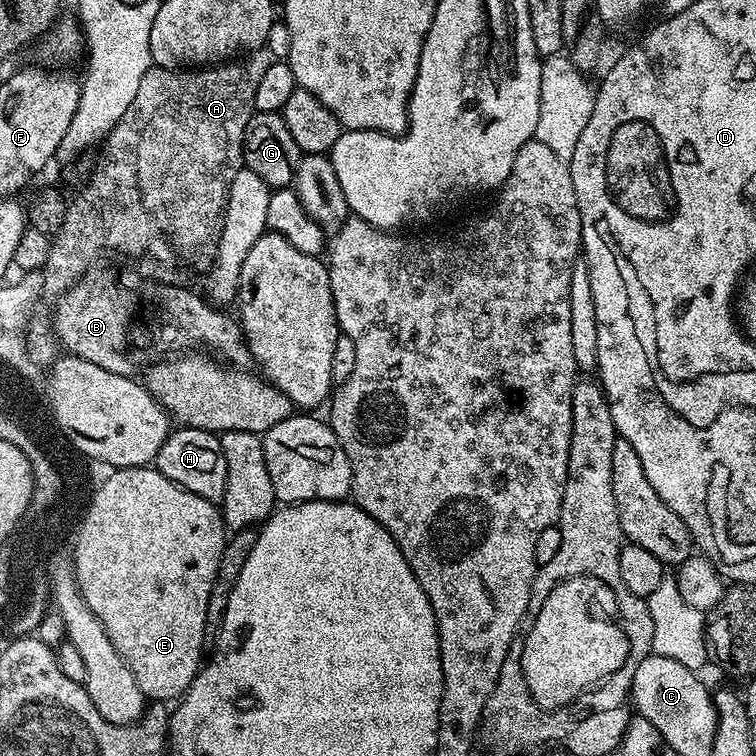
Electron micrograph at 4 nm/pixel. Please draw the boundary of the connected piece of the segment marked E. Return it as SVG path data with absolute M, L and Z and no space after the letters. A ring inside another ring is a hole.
M141 466L139 468L118 468L107 473L109 476L101 482L100 486L93 491L94 502L86 510L84 530L75 534L76 560L74 559L74 571L76 584L80 593L84 595L86 606L102 622L106 630L106 638L114 642L114 650L122 654L126 666L130 666L130 674L134 674L134 682L142 690L142 694L152 702L176 702L183 696L190 682L194 682L197 672L202 667L202 657L206 649L203 646L203 631L206 627L206 608L210 601L212 587L218 574L218 566L222 558L222 550L226 543L226 529L221 509L212 504L206 498L170 482L166 474L162 474L155 466Z

